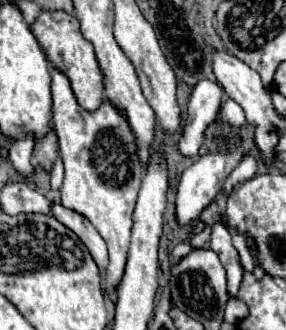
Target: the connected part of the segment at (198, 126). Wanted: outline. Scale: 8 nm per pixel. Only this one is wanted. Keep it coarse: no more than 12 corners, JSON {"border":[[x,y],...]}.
{"border":[[202,79],[192,89],[180,153],[194,157],[216,119],[222,89]]}

